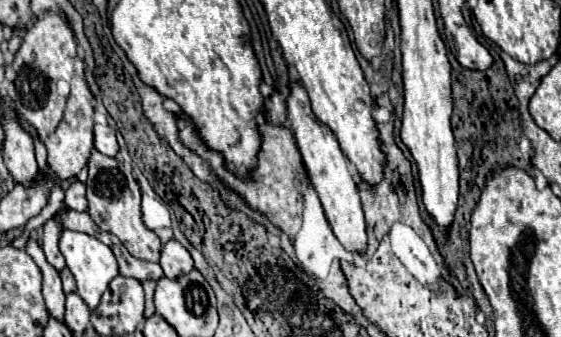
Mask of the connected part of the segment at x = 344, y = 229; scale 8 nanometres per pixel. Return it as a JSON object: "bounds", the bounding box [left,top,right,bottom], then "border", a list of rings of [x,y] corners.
{"bounds":[287,82,367,252],"border":[[[289,82],[289,96],[287,96],[287,118],[291,122],[293,136],[297,140],[297,148],[301,152],[301,158],[307,166],[307,172],[311,176],[311,182],[319,194],[321,206],[325,210],[325,216],[339,238],[339,242],[351,250],[351,252],[365,252],[367,248],[367,232],[365,232],[365,218],[361,210],[361,200],[357,192],[357,182],[351,174],[351,168],[347,164],[345,154],[339,148],[339,142],[335,134],[317,120],[317,116],[311,110],[307,90],[301,82]]]}

